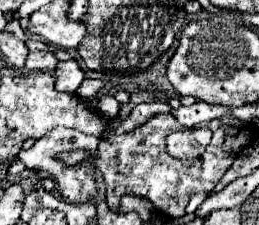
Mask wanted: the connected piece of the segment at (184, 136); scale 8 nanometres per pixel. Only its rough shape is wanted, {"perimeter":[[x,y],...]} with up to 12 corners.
{"perimeter":[[208,128],[174,131],[167,151],[175,159],[195,159],[211,141]]}

